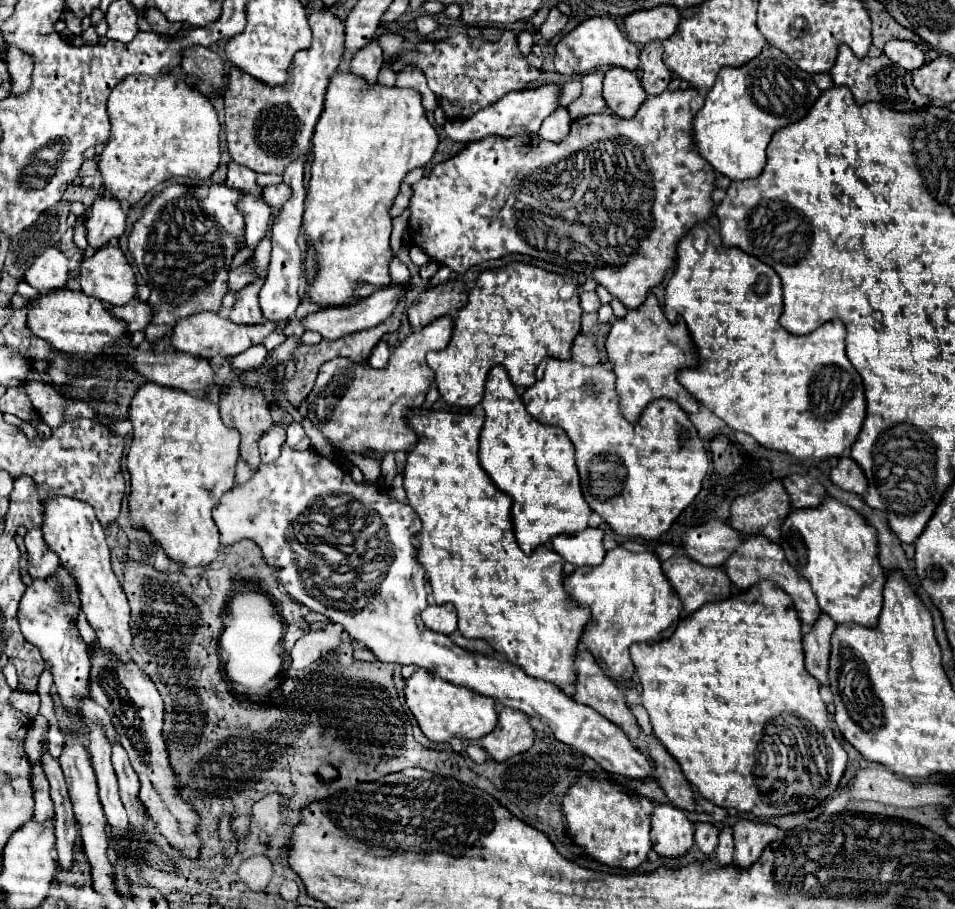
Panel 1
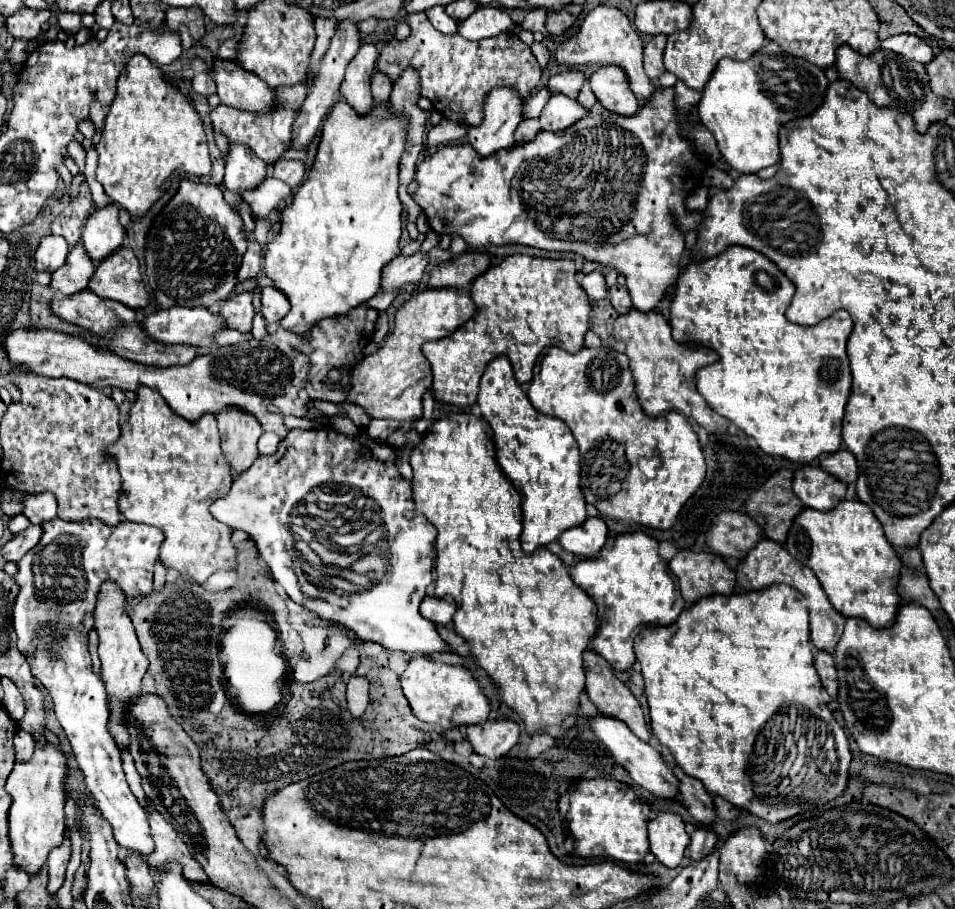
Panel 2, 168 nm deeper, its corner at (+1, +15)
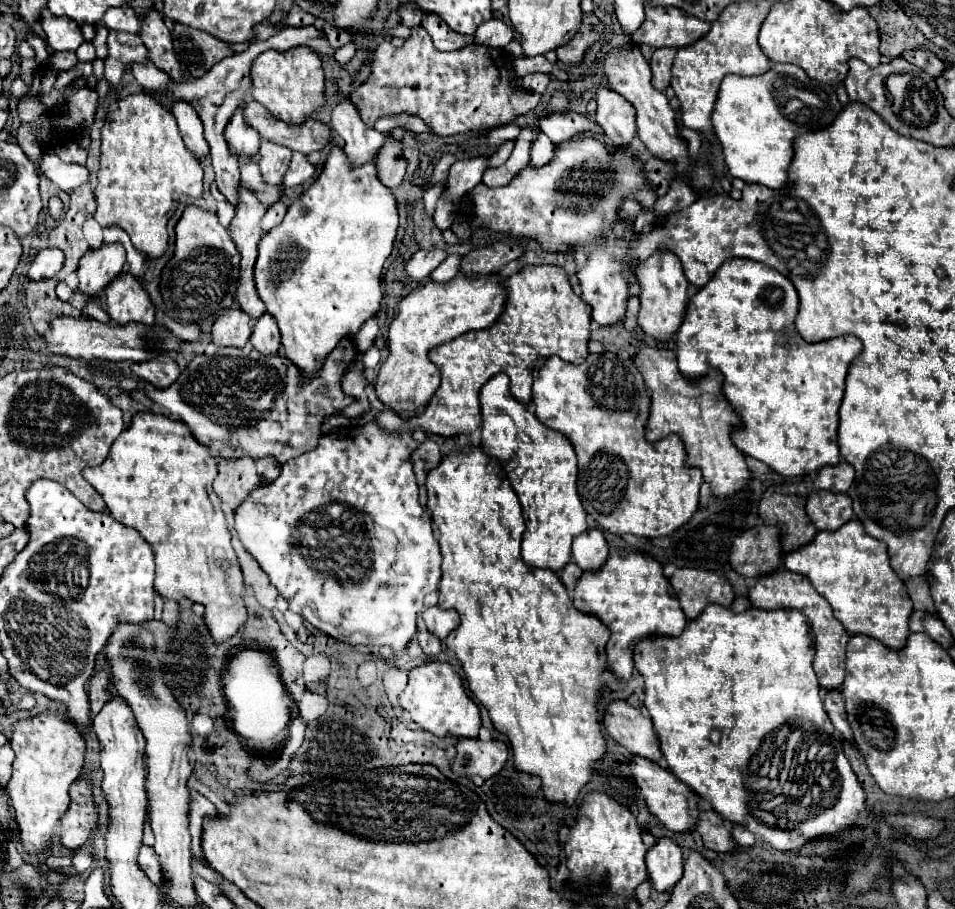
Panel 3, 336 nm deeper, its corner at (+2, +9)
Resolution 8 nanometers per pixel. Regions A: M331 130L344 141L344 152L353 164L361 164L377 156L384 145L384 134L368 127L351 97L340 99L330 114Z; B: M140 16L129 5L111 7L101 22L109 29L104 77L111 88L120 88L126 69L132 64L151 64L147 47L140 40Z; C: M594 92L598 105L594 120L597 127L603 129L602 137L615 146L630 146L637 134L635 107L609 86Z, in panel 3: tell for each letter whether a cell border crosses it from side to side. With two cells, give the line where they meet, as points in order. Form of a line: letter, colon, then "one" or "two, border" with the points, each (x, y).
A: one
B: two, border (109, 30), (114, 29), (138, 34)
C: one

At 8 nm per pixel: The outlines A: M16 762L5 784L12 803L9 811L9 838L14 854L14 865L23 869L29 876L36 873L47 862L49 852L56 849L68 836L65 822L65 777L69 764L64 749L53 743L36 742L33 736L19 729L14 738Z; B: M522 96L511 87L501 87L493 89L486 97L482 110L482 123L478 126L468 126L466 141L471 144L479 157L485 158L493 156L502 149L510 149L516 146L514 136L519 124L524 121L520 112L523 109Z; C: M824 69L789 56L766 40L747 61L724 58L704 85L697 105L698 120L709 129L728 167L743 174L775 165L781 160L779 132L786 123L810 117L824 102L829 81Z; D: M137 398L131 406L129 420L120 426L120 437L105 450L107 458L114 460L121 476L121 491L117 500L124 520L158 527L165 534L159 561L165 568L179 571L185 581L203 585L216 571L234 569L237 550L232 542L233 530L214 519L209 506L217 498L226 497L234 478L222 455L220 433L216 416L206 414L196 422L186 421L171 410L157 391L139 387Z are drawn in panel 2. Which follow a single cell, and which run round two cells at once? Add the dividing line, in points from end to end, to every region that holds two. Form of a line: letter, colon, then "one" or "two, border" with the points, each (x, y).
A: two, border (35, 741), (30, 757), (27, 760), (16, 760)
B: one
C: one
D: one

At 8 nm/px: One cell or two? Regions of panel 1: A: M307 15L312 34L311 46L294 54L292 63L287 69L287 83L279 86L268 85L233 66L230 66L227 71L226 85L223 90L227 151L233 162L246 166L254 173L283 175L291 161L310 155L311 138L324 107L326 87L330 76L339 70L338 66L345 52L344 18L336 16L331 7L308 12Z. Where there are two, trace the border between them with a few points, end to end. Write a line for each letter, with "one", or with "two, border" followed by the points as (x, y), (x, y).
A: one

